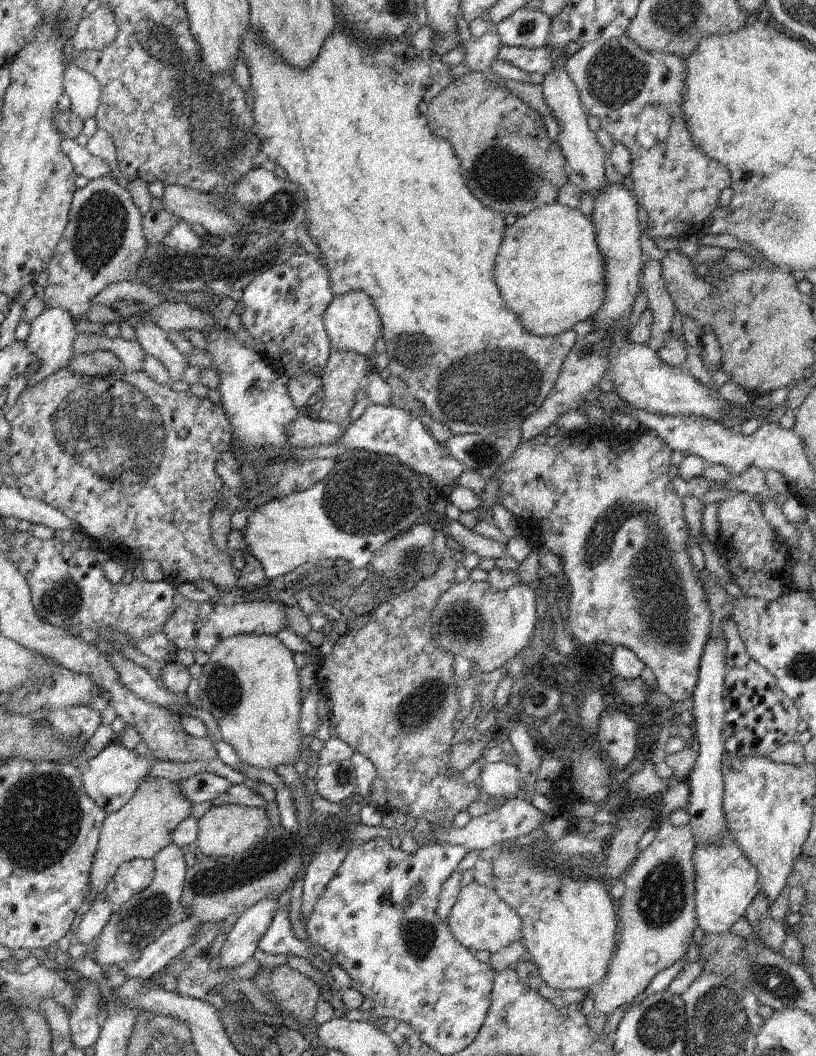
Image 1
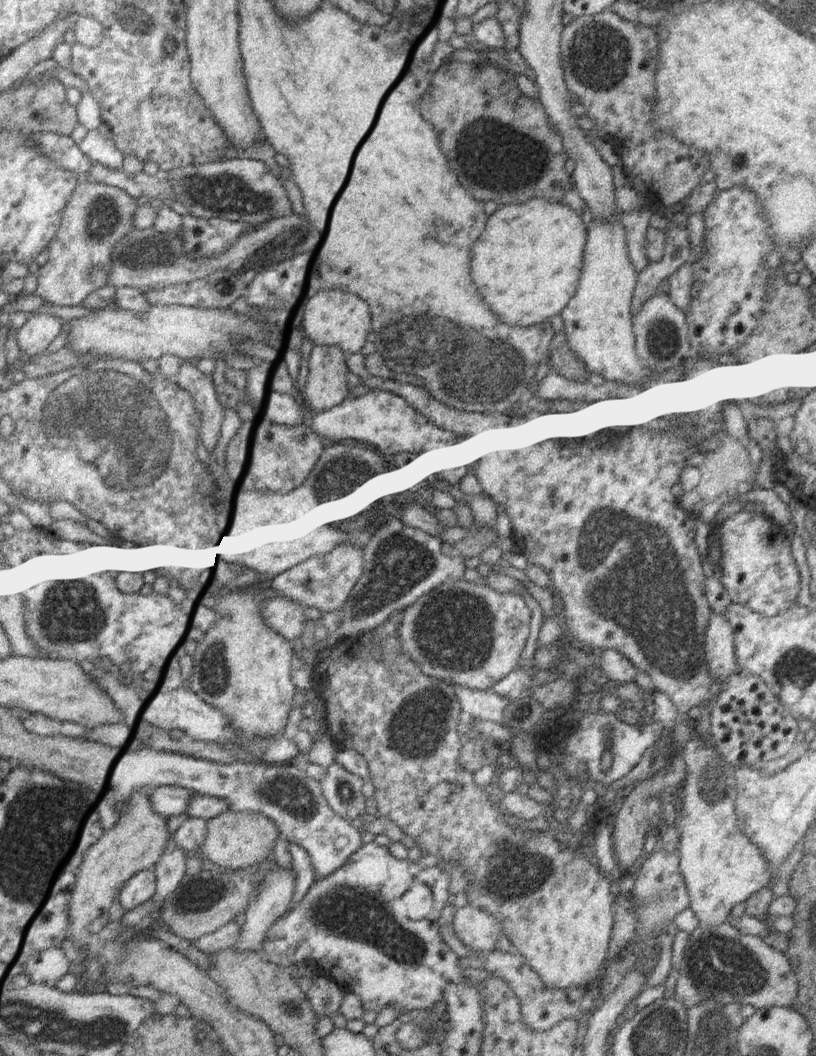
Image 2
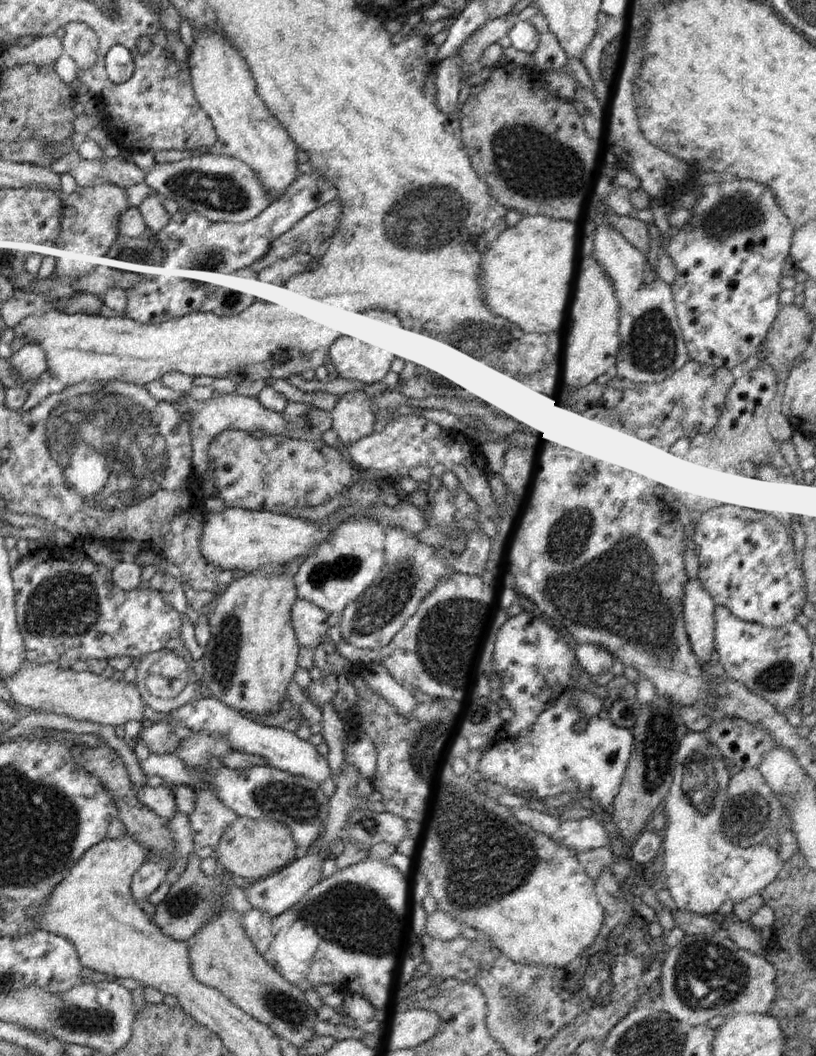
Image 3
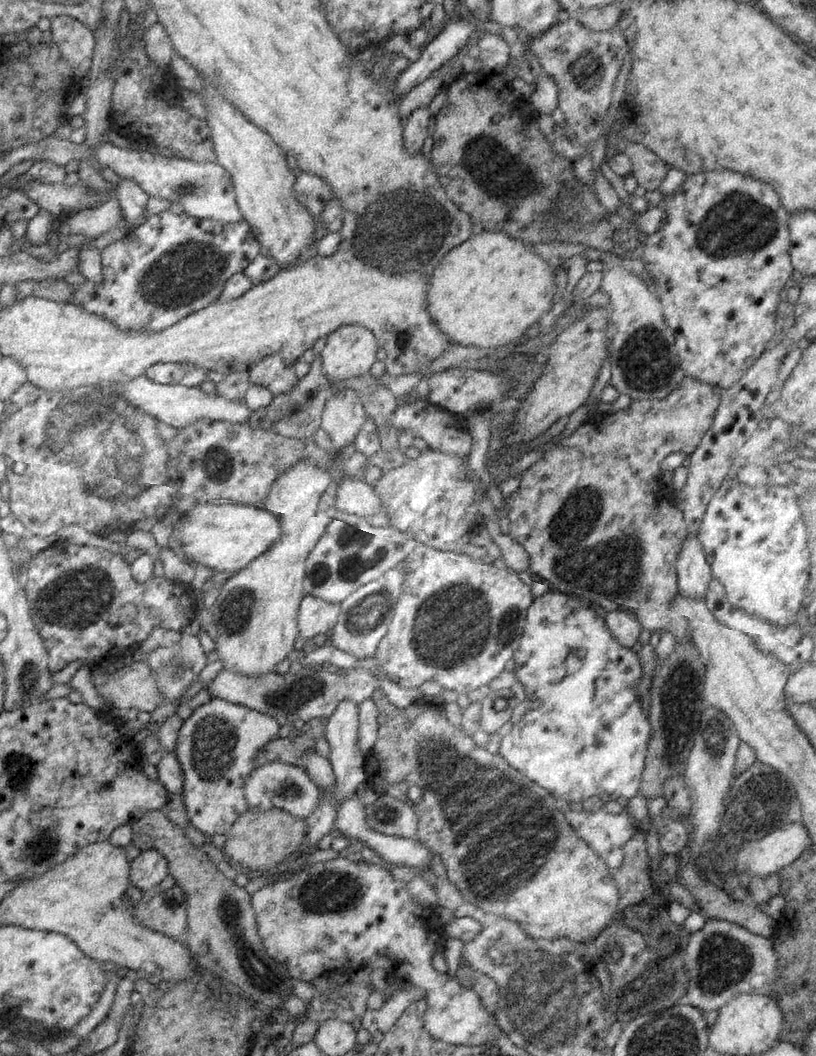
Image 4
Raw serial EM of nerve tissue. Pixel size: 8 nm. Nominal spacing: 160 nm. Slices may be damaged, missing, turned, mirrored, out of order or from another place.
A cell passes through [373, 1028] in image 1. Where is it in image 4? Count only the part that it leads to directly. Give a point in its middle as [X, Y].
[335, 1038]

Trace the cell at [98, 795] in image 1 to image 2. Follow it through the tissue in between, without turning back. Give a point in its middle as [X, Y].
[293, 801]

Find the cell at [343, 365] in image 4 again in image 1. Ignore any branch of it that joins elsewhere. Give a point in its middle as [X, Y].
[353, 324]

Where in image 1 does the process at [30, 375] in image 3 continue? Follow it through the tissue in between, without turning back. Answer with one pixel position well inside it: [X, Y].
[52, 338]

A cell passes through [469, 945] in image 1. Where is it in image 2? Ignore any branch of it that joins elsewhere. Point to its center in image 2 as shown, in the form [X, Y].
[479, 931]

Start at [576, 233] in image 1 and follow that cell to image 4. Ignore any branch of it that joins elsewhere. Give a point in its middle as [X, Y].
[486, 293]

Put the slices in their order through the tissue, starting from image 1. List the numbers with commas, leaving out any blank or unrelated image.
1, 2, 3, 4

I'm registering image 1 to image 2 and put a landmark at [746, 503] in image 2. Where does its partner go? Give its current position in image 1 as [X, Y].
[745, 491]

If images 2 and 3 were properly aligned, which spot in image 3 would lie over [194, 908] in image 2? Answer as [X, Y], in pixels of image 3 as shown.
[200, 907]

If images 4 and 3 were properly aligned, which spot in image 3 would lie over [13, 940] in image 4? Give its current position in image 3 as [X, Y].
[6, 943]

